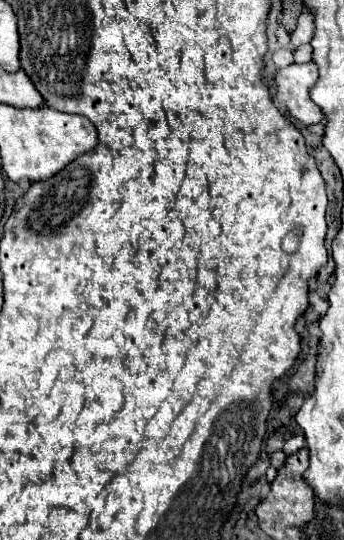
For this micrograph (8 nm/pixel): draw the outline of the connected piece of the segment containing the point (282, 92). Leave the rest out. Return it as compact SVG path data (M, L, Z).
M315 62L291 64L287 68L281 68L275 76L275 98L287 108L287 112L295 120L303 122L305 126L313 126L325 118L319 106L315 106L315 102L309 96L309 90L315 82Z

